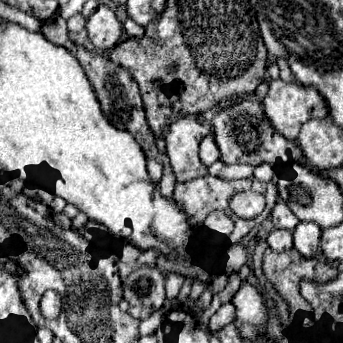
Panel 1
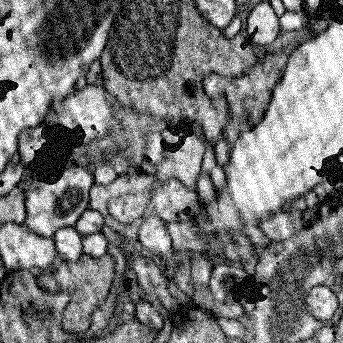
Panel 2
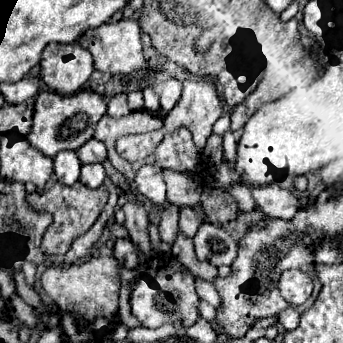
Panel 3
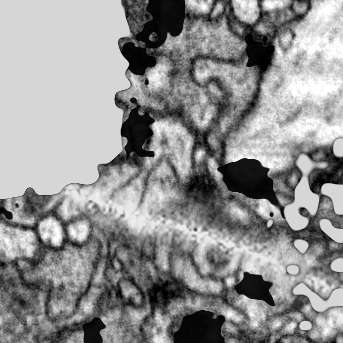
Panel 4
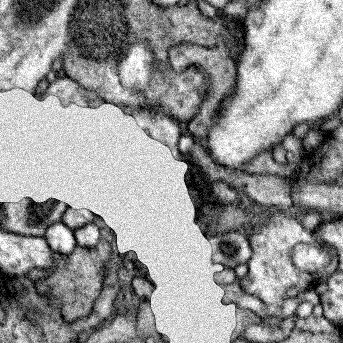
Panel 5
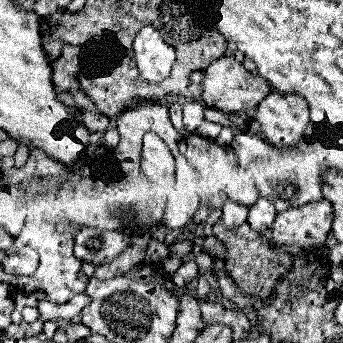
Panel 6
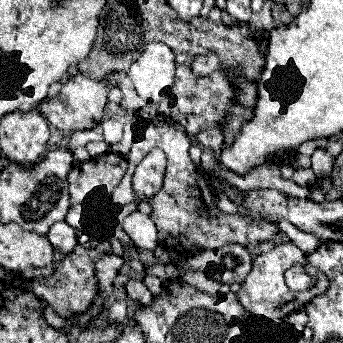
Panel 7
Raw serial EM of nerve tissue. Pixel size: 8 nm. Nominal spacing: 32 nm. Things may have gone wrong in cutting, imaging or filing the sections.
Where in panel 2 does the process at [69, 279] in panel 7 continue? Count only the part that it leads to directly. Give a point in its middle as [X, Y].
[87, 280]

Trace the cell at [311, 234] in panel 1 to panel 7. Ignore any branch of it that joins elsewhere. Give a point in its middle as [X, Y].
[62, 238]

